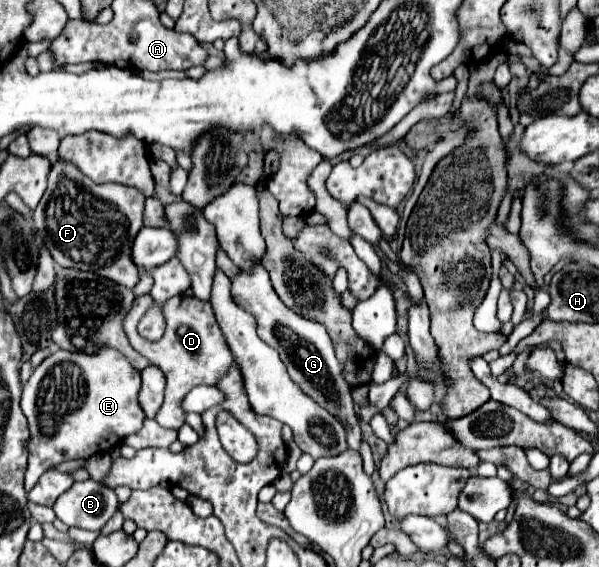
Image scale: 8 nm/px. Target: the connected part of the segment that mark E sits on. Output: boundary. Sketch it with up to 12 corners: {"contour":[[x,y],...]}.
{"contour":[[58,350],[24,384],[26,492],[142,428],[140,372]]}

